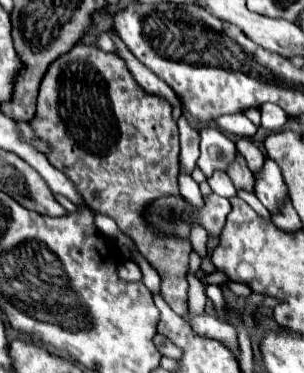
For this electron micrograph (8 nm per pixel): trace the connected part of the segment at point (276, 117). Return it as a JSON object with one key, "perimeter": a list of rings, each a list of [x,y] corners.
{"perimeter":[[[274,103],[260,105],[260,113],[262,113],[262,127],[268,131],[278,131],[288,121],[286,111],[276,107]]]}

